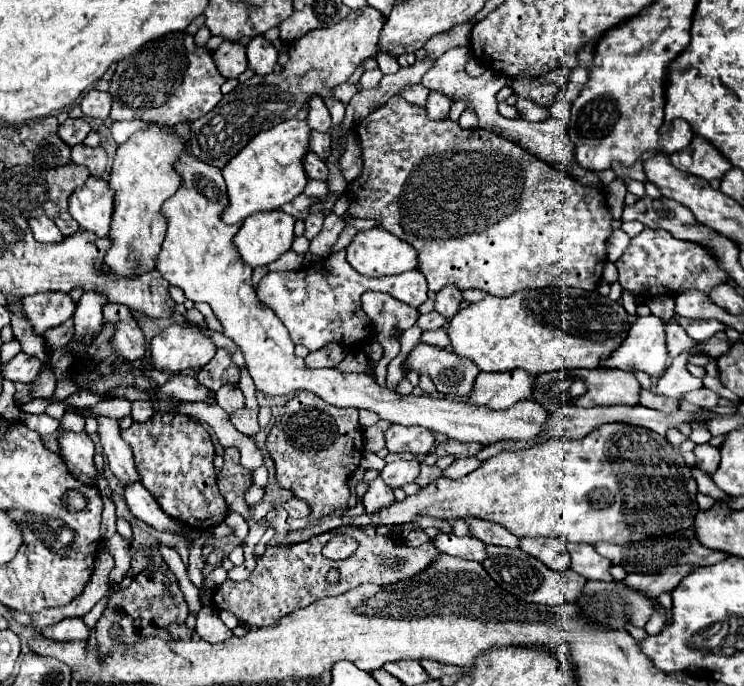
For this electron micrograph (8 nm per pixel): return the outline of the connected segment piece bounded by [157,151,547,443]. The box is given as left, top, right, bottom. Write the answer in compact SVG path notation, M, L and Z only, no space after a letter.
M185 151L179 157L177 169L183 177L183 183L179 187L179 191L167 199L167 203L163 205L163 215L167 219L167 235L161 247L161 253L157 257L157 269L161 271L163 279L169 285L175 285L179 289L183 289L185 297L193 303L207 303L211 305L213 313L217 315L217 319L221 321L225 335L235 341L239 345L239 349L245 355L245 363L247 369L257 385L259 391L267 393L267 395L291 395L297 391L313 391L317 397L321 397L325 403L335 405L335 407L355 407L355 409L369 409L375 411L379 415L379 419L389 421L389 423L399 423L399 425L419 425L425 427L429 431L437 431L443 433L451 439L469 443L495 443L501 439L535 439L547 419L547 411L535 403L535 401L519 401L509 409L489 409L489 407L475 407L463 401L451 401L451 399L441 399L441 397L415 397L415 395L407 395L407 397L399 397L395 391L391 391L389 387L381 387L377 383L377 379L373 375L367 373L341 373L337 369L309 369L305 367L305 361L301 357L295 357L293 349L293 341L287 333L287 329L283 327L283 323L275 317L275 313L271 313L271 309L267 305L263 305L257 299L257 293L251 285L251 267L247 267L243 263L243 259L239 257L239 253L235 251L233 245L233 237L239 231L239 225L225 225L221 221L221 213L227 209L227 189L225 189L225 179L221 175L219 169L195 159L189 151Z

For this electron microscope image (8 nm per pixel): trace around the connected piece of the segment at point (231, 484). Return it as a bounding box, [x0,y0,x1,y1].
[217,447,253,519]

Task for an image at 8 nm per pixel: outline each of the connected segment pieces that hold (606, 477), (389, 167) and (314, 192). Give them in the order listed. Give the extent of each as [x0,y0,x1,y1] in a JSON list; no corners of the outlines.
[[281,423,697,545],[347,95,613,297],[305,179,329,197]]

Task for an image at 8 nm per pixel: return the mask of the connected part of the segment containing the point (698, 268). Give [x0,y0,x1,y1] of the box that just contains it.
[615,229,727,297]

